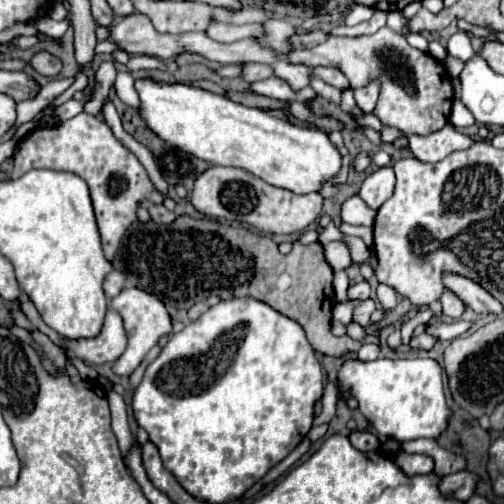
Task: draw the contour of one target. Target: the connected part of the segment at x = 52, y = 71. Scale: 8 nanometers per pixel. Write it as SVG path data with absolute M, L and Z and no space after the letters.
M38 51L34 53L34 57L30 59L30 67L40 73L40 75L48 75L48 77L54 77L60 73L62 69L62 63L58 57L54 57L52 53L48 51Z

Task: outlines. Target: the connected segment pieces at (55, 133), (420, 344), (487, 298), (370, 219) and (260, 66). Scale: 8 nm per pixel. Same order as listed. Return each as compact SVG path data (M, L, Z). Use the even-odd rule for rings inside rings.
M78 113L76 117L62 121L54 127L38 127L26 139L16 145L14 151L14 169L12 179L18 179L30 169L54 169L70 171L80 175L88 187L96 213L98 231L102 237L102 249L108 261L114 259L114 253L124 237L126 229L136 221L136 207L142 199L162 203L162 195L150 183L146 169L112 133L112 129L88 113Z
M420 333L420 335L412 335L412 339L410 339L410 347L412 349L432 349L434 347L434 337L432 335L428 335L428 333Z
M446 273L444 275L444 285L452 293L456 293L464 301L464 305L474 309L476 313L502 313L500 301L496 301L484 287L480 287L472 279L466 279L464 275Z
M358 195L350 197L350 199L342 205L342 219L344 219L344 223L372 227L372 225L374 225L374 217L376 217L376 211L370 209L364 201L360 201Z
M252 63L252 65L246 65L246 69L244 69L246 81L260 81L260 79L268 79L272 75L274 75L274 69L264 63Z

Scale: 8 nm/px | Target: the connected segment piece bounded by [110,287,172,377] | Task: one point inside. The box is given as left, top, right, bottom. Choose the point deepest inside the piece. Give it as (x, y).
(145, 317)

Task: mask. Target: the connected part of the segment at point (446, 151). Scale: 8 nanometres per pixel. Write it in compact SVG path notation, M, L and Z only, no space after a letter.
M450 123L442 131L430 133L426 137L408 135L408 139L410 139L412 155L424 163L436 163L436 161L444 159L446 155L450 155L452 151L466 149L476 143L470 135L458 133L454 129L454 125L450 125Z

